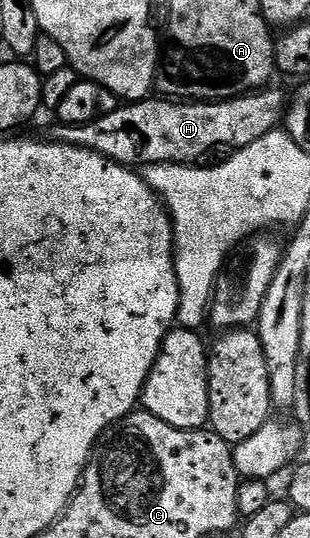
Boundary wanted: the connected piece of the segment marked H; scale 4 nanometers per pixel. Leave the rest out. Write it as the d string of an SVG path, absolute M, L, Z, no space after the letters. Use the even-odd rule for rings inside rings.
M263 88L223 102L195 102L171 100L165 96L151 96L143 102L120 104L108 116L75 126L55 125L53 141L69 146L88 148L131 168L155 166L161 162L194 164L217 146L241 148L260 140L268 132L283 125L288 98L278 90Z

